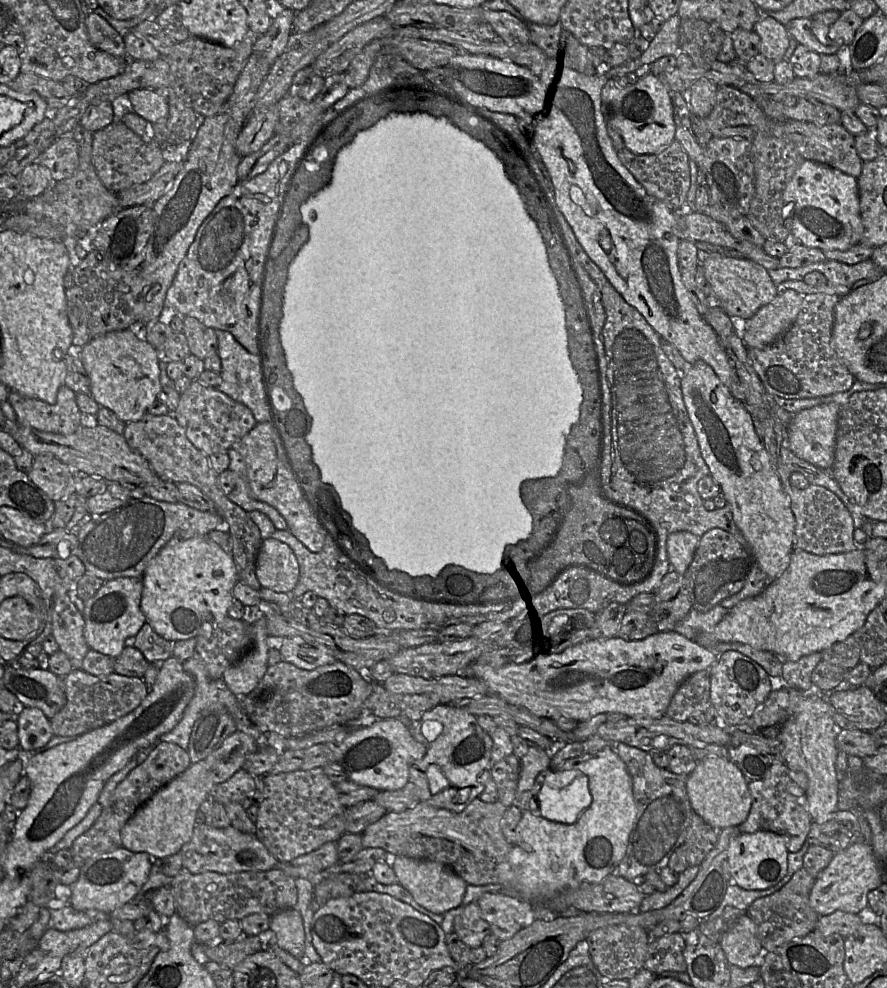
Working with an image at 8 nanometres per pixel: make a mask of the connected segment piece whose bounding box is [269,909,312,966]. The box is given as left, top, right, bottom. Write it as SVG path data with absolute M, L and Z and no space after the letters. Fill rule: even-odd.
M296 909L273 914L269 928L275 934L275 943L307 966L312 962L305 955L305 931L303 919Z

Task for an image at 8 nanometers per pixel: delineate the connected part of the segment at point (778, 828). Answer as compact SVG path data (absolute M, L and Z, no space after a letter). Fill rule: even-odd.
M784 762L773 763L764 779L748 782L752 802L746 820L738 826L740 832L768 831L785 836L788 851L798 852L807 839L812 823L806 799L807 785L804 774L790 770Z

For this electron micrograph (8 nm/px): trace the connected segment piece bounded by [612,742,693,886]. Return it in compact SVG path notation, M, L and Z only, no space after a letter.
M622 742L612 744L631 776L637 807L626 854L613 874L633 881L638 886L645 882L642 879L645 874L652 871L658 873L668 866L671 855L685 841L693 811L686 791L688 776L674 774L668 768L659 768L650 752Z

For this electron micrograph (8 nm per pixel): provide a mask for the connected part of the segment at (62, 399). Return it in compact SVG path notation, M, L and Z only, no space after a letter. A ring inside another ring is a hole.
M61 386L54 404L10 391L7 401L13 407L17 422L23 427L69 435L81 426L96 426L96 418L87 418L76 403L76 393Z

